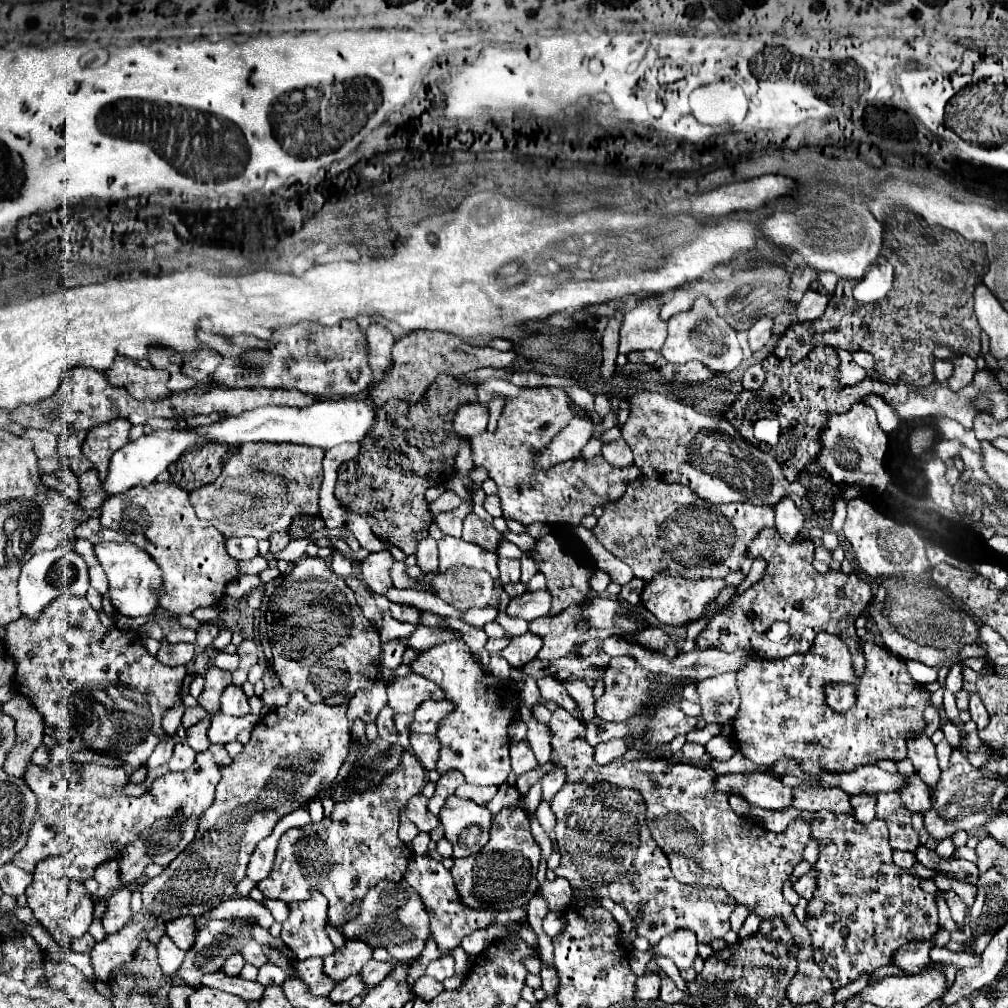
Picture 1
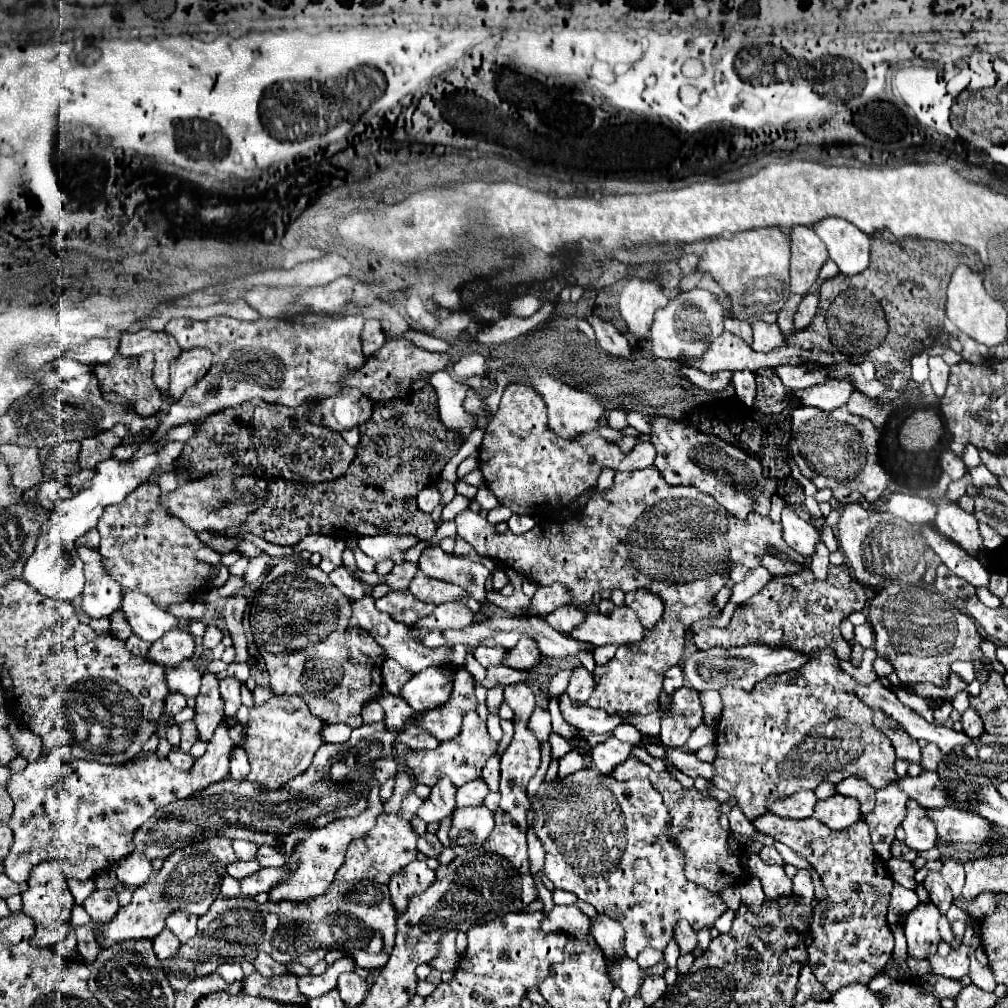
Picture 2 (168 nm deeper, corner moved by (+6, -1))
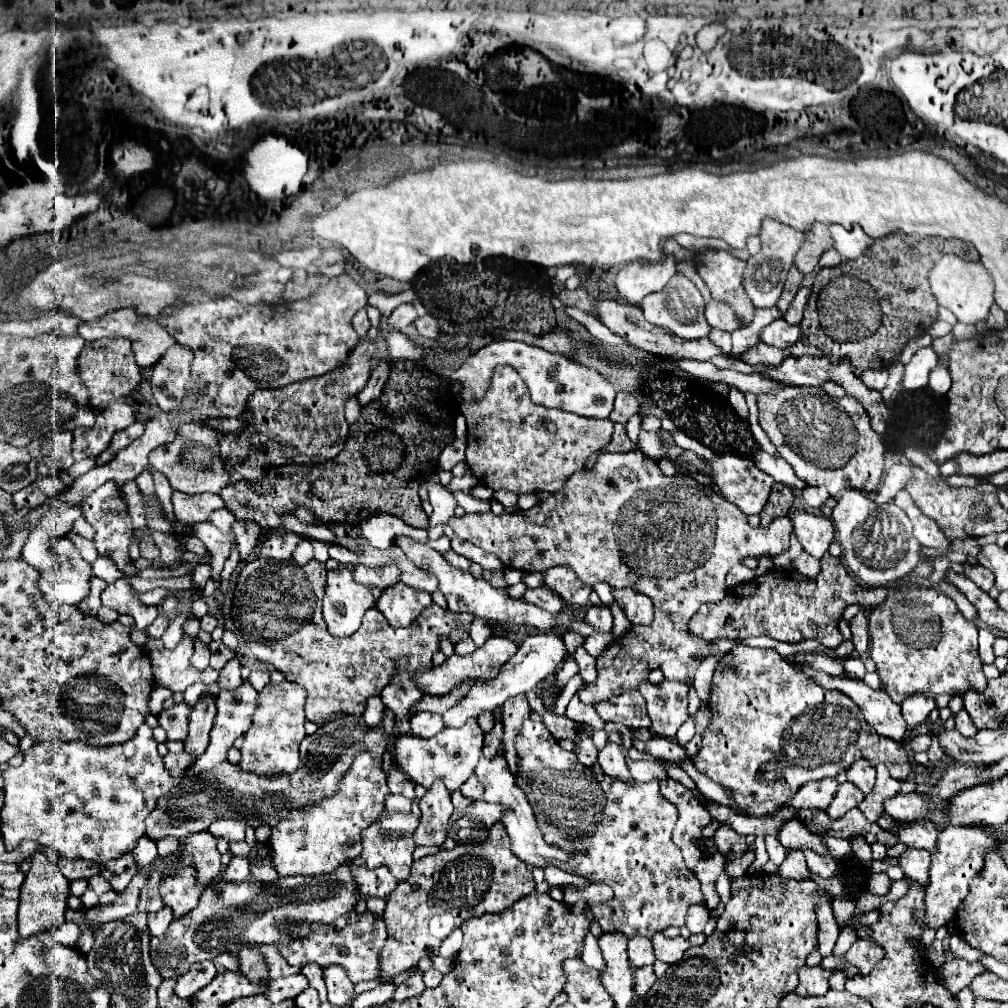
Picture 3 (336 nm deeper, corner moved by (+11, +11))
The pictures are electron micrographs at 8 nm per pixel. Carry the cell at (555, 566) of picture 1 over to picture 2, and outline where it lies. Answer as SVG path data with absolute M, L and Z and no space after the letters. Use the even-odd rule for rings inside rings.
M655 466L635 472L615 472L615 484L603 494L587 502L587 506L573 516L573 520L553 522L553 524L537 524L529 532L517 536L513 532L497 534L495 528L477 512L463 510L455 518L457 534L465 538L479 556L489 556L495 560L509 558L509 564L521 572L527 580L537 584L553 584L559 582L567 588L573 596L577 606L591 602L593 592L601 592L605 588L621 588L623 592L631 592L637 588L647 588L659 594L665 600L665 616L655 625L653 630L645 632L643 640L619 646L613 660L605 666L597 666L593 670L595 676L595 692L589 698L591 708L601 708L605 712L631 716L631 714L651 714L659 710L659 694L663 690L663 678L667 668L677 664L683 656L685 648L685 634L689 626L701 618L717 618L721 612L719 608L711 606L711 596L725 586L729 580L725 576L725 564L745 564L745 566L759 566L767 546L775 546L779 554L789 556L797 562L803 562L801 556L791 552L781 536L781 524L775 524L769 516L757 516L751 512L745 520L739 520L725 512L711 496L701 494L693 486L669 486L657 472Z

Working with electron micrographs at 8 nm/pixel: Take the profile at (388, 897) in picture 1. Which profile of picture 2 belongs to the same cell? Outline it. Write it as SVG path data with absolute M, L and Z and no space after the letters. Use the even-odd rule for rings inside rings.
M335 880L321 898L315 898L305 906L301 906L301 904L295 906L293 902L257 904L253 898L223 898L223 896L219 896L211 904L211 908L203 916L199 916L197 936L193 940L181 944L177 954L163 962L163 970L165 970L165 976L167 976L169 984L173 986L173 990L183 990L189 982L193 982L193 978L215 972L215 968L223 962L231 962L231 964L243 962L243 960L253 962L257 956L257 950L271 954L281 964L301 962L303 966L311 968L329 950L347 952L353 948L367 948L375 930L381 932L383 952L389 954L393 950L393 940L395 940L395 930L397 930L395 924L397 924L397 910L391 904L389 888L385 884L377 884L375 880L359 880L359 882L347 882L347 884Z

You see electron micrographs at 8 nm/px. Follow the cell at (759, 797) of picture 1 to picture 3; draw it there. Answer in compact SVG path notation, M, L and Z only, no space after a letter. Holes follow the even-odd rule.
M824 778L818 782L808 782L790 800L790 806L826 810L828 804L832 802L832 796L836 796L836 788L838 788L836 778Z

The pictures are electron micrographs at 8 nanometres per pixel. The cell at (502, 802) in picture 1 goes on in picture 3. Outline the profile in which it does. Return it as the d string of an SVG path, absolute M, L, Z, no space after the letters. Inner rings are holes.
M496 718L494 722L494 728L484 736L484 748L482 748L482 754L486 758L494 758L500 754L502 750L502 734L504 734L504 724L500 718Z

